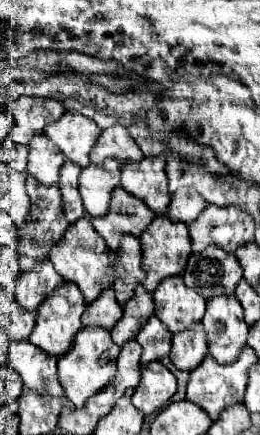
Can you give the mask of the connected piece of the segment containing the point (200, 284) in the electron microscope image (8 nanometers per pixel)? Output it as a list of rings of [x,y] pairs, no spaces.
[[[207,247],[201,253],[193,253],[183,271],[183,281],[205,299],[233,295],[241,277],[243,269],[237,257],[219,247]]]

